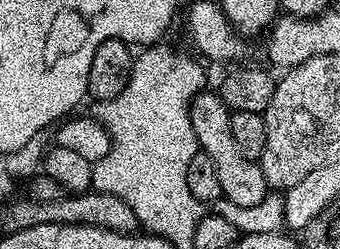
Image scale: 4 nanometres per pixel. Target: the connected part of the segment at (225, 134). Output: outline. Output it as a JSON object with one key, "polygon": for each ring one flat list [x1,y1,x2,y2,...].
{"polygon":[[206,89,198,93,191,101,191,125,200,150,211,157,215,165,215,174,219,176,219,189,225,203,234,203,240,207,254,207,262,203,271,188,263,173,260,162,243,157,243,152,235,146,235,137,231,137,231,112,229,106,221,100,216,90]]}

